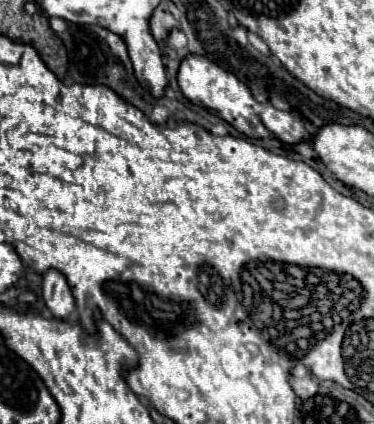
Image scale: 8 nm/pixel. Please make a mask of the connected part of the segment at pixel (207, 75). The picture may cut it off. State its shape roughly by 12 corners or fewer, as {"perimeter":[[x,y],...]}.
{"perimeter":[[206,57],[180,63],[194,105],[262,139],[262,105],[236,75]]}

